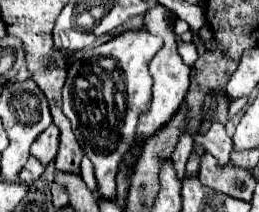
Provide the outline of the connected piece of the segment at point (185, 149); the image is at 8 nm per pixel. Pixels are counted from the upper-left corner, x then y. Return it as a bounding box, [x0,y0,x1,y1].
[171,132,194,181]

